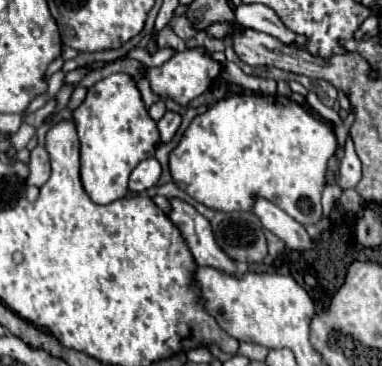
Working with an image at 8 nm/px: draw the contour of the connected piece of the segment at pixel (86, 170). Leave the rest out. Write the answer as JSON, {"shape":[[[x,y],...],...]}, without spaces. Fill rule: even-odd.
{"shape":[[[127,73],[109,75],[109,77],[101,79],[99,83],[95,83],[91,89],[87,89],[85,101],[73,111],[73,123],[77,127],[77,135],[81,141],[81,181],[83,181],[87,195],[99,205],[125,197],[129,173],[133,171],[133,167],[137,167],[139,161],[153,157],[155,147],[159,143],[157,125],[149,117],[145,103],[141,99],[141,93],[139,93],[135,81],[131,79],[131,75],[127,75]]]}

